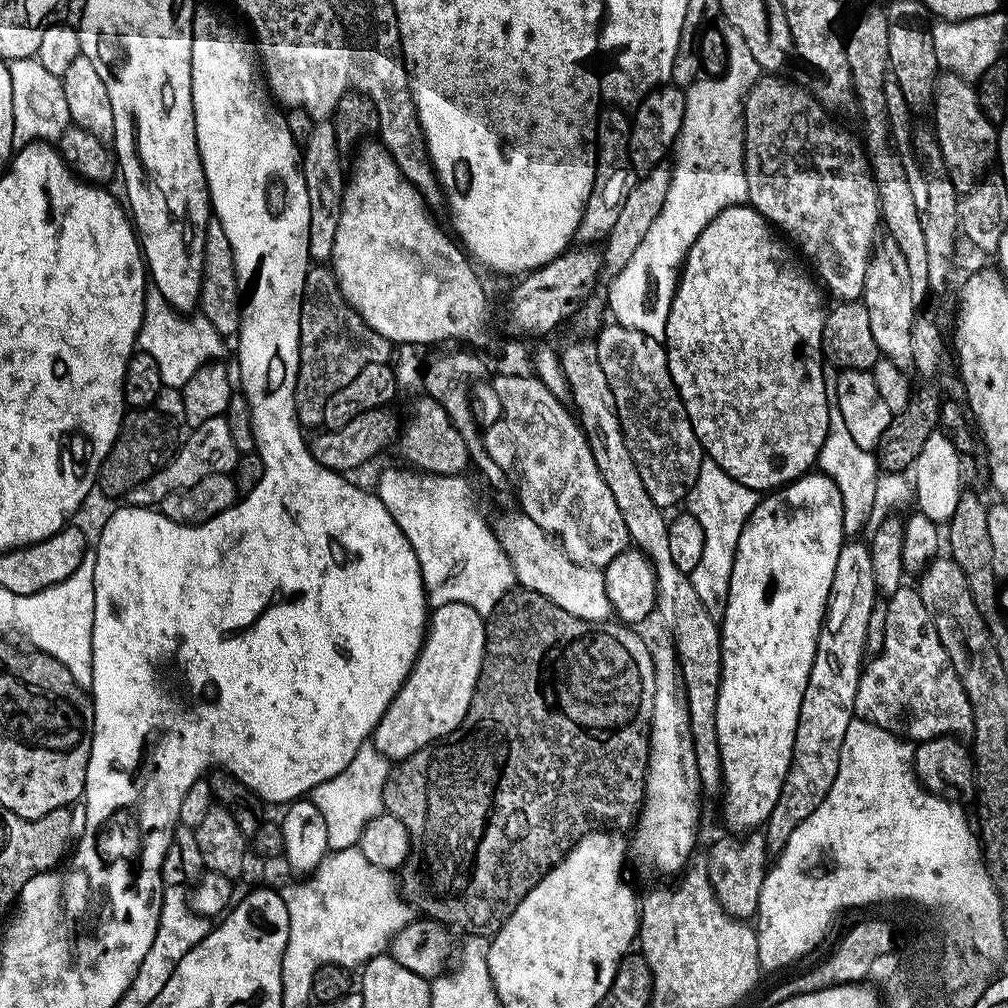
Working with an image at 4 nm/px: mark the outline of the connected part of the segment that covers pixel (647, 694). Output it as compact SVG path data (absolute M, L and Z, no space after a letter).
M519 586L511 588L502 598L502 602L498 602L498 606L494 606L494 610L488 613L484 625L484 661L480 667L480 677L476 683L474 698L470 702L470 710L466 714L466 718L462 718L460 725L450 734L446 734L440 740L435 740L433 744L426 745L425 748L418 750L414 754L410 754L405 760L399 761L399 763L389 771L386 782L384 783L384 807L391 816L398 818L398 822L402 822L402 826L406 826L406 830L408 831L408 843L411 851L415 853L409 855L402 869L402 875L404 875L404 880L402 876L402 895L417 913L423 914L429 920L438 920L445 926L453 926L452 924L457 924L460 928L469 928L467 931L472 934L495 934L495 932L507 922L510 918L510 914L514 914L514 910L518 910L522 898L526 898L526 894L530 894L530 890L534 890L534 886L538 886L540 879L545 876L555 864L560 863L560 861L564 859L565 854L567 854L567 852L569 852L569 850L571 850L577 842L587 834L587 832L597 831L601 826L607 826L608 823L610 823L610 816L604 816L604 814L598 814L598 812L588 810L588 796L586 796L586 794L588 794L588 780L592 782L590 790L596 790L596 786L594 786L594 784L596 784L596 778L598 778L598 782L602 782L602 776L596 776L596 774L602 774L602 768L598 768L598 762L604 762L602 766L604 766L604 772L606 772L606 768L610 770L610 766L614 766L616 765L616 762L620 762L618 758L614 758L616 752L618 752L618 754L622 752L622 756L626 756L626 754L628 754L628 756L637 756L641 762L647 761L648 759L648 750L624 750L624 748L614 748L614 750L612 750L612 742L616 742L616 746L622 746L622 744L618 744L618 742L620 742L620 736L622 736L624 730L628 730L628 742L632 742L632 744L634 744L634 742L648 744L648 733L652 726L656 674L650 670L645 657L644 660L640 657L644 651L644 655L649 651L650 644L647 644L647 642L636 632L639 631L637 631L635 627L625 626L619 622L583 620L574 614L570 614L566 610L562 610L562 606L554 606L554 602L550 602L550 598L546 598L542 594L538 594L529 588L522 588Z

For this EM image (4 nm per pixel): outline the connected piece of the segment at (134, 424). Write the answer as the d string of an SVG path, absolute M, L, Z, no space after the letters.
M155 407L138 408L129 411L120 423L120 433L110 446L110 454L100 463L98 477L99 491L104 491L108 496L127 497L134 486L146 482L146 478L153 476L162 466L172 461L172 456L178 447L178 436L173 421L167 420Z

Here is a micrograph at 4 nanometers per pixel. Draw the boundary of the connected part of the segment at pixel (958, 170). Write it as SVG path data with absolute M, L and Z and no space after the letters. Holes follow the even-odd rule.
M944 74L937 79L934 97L936 141L942 150L944 165L950 182L954 182L957 193L963 194L989 171L988 163L998 156L998 128L991 124L978 106L976 89L961 76ZM988 168L988 169L987 169Z

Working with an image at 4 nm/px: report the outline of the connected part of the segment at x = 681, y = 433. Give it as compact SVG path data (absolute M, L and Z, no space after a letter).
M606 324L599 329L600 337L595 337L594 343L602 374L606 374L610 394L614 394L624 441L636 463L646 494L650 494L660 509L669 510L687 497L698 478L702 459L700 443L670 378L663 343L621 324Z

